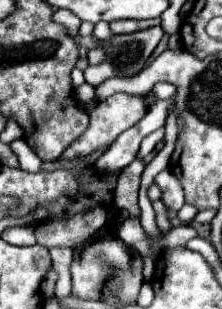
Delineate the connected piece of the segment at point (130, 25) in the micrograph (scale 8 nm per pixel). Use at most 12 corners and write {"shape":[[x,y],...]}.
{"shape":[[114,20],[110,30],[114,34],[130,34],[160,24],[154,20]]}

